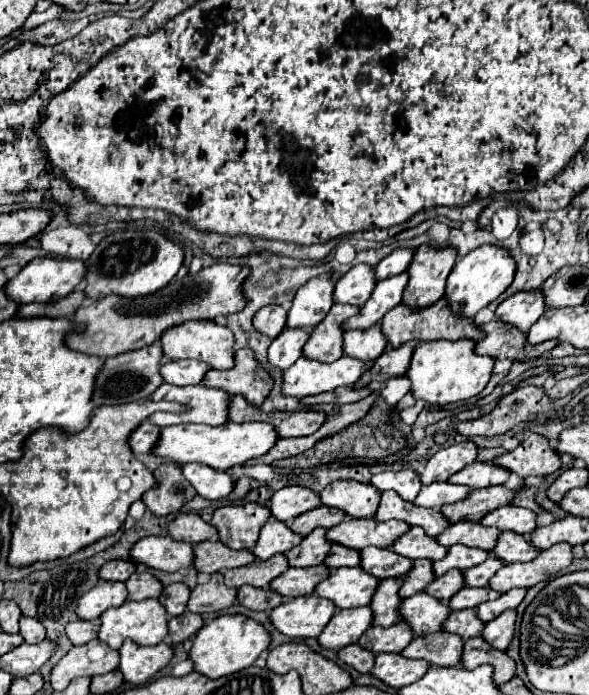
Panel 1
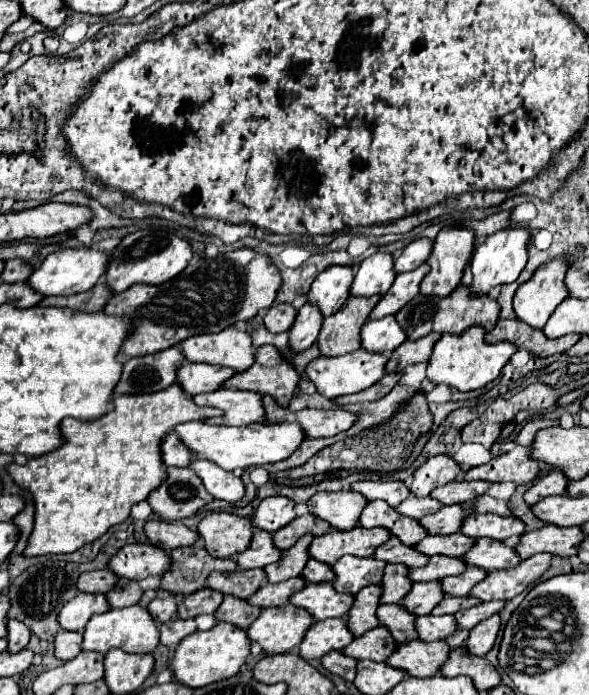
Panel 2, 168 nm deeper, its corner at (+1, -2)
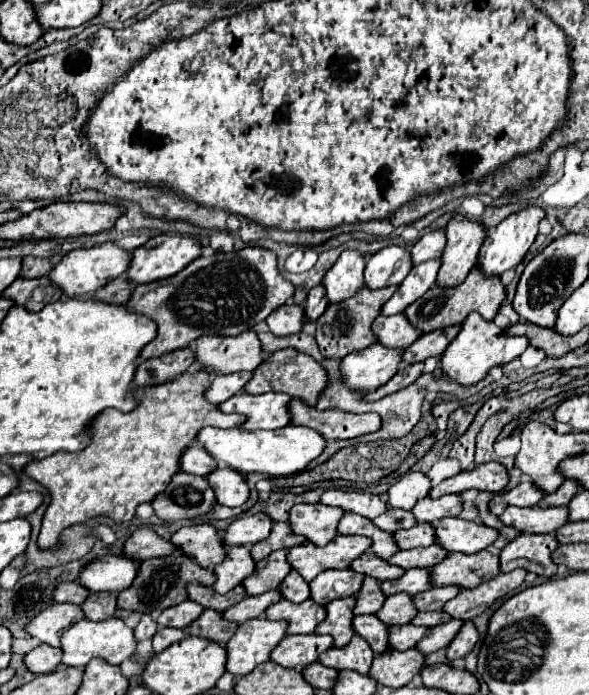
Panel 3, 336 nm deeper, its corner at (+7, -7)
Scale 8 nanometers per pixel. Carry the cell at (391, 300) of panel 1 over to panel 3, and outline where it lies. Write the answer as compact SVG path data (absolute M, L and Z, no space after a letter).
M427 260L417 264L409 276L401 282L397 294L393 294L393 298L383 306L381 314L389 316L389 314L399 314L403 312L409 304L413 304L417 298L421 298L437 280L437 272L439 272L441 260Z

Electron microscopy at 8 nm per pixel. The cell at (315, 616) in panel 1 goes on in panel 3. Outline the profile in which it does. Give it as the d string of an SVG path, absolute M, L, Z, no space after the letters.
M257 618L239 624L237 632L225 644L227 664L225 670L235 678L253 672L255 666L269 660L271 648L285 636L285 622L269 622Z

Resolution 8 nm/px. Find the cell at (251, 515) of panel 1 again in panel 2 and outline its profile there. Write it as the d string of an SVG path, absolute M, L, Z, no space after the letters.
M207 513L197 527L197 533L213 557L227 559L251 545L253 523L249 517L231 513Z

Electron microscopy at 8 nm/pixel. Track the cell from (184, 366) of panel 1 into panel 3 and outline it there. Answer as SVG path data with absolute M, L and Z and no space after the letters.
M235 372L235 374L227 374L227 376L217 376L205 394L209 396L209 402L221 404L221 402L229 400L231 396L243 392L245 384L251 378L253 378L253 372Z

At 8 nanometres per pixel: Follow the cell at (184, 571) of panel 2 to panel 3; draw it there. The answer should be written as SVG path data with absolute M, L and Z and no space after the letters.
M175 552L175 554L165 556L165 558L145 560L145 562L141 562L133 584L127 590L121 590L117 594L117 608L157 616L161 610L187 600L185 586L189 582L213 586L213 572L197 566L197 562L193 562L193 558L185 558L185 554L181 554L181 552Z

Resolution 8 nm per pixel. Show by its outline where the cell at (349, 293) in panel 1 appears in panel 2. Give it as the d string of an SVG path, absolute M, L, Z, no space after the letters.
M375 253L361 261L355 279L351 283L349 293L353 297L371 297L385 295L395 279L393 271L393 255L391 253Z

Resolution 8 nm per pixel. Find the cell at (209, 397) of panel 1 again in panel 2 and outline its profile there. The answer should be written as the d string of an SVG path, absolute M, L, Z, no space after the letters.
M217 389L211 393L195 395L195 405L209 405L223 411L221 417L209 417L203 423L207 425L251 425L263 423L263 407L261 395L251 391L235 391L235 389Z

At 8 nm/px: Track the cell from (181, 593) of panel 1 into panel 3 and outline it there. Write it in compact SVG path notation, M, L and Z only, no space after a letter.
M141 616L141 622L135 626L135 640L141 642L141 640L147 640L147 638L153 638L153 634L157 632L157 622L151 618L151 616Z

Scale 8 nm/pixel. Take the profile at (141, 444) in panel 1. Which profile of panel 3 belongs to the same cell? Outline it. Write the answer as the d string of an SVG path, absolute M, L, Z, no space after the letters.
M193 444L185 454L181 456L181 470L197 476L207 476L217 468L217 460L209 454L205 454L205 448Z

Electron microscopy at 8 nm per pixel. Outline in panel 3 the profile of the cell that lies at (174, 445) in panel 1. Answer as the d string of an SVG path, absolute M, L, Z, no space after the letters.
M285 426L281 430L255 430L247 432L241 428L205 428L197 436L197 442L219 462L227 464L229 468L251 474L261 472L269 476L289 476L303 472L309 462L313 462L327 446L327 440L313 428L307 426Z

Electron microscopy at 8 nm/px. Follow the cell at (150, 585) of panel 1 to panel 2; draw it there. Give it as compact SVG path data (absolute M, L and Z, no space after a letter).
M125 577L115 585L115 589L111 589L111 591L107 593L109 605L111 605L113 609L137 605L137 603L141 601L141 597L143 597L143 589L139 587L139 583L133 581L133 579L129 581L129 579L125 579Z

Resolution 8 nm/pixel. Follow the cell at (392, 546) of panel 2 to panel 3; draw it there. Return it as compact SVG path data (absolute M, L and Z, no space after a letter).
M365 552L365 554L361 554L359 558L355 558L355 560L351 562L349 570L359 572L359 574L363 574L363 576L371 576L371 578L375 578L375 580L379 580L379 582L383 582L383 580L395 580L395 578L401 576L401 572L405 572L405 570L401 570L399 566L389 566L389 562L377 558L377 556L371 554L371 552Z

